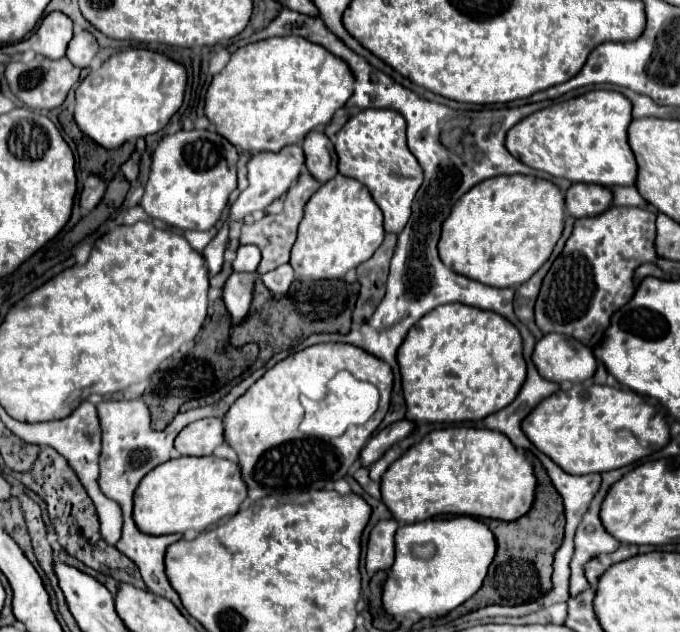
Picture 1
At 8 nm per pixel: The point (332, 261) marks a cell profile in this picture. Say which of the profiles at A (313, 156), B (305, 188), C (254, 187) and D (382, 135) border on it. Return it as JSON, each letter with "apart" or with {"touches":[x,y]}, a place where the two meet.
{"A":{"touches":[329,179]},"B":{"touches":[300,222]},"C":"apart","D":{"touches":[369,194]}}

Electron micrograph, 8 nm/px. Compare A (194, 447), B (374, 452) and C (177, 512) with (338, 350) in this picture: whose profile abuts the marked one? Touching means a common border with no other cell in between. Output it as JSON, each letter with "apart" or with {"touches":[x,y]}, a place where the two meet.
{"A":{"touches":[223,430]},"B":{"touches":[364,446]},"C":{"touches":[241,474]}}

